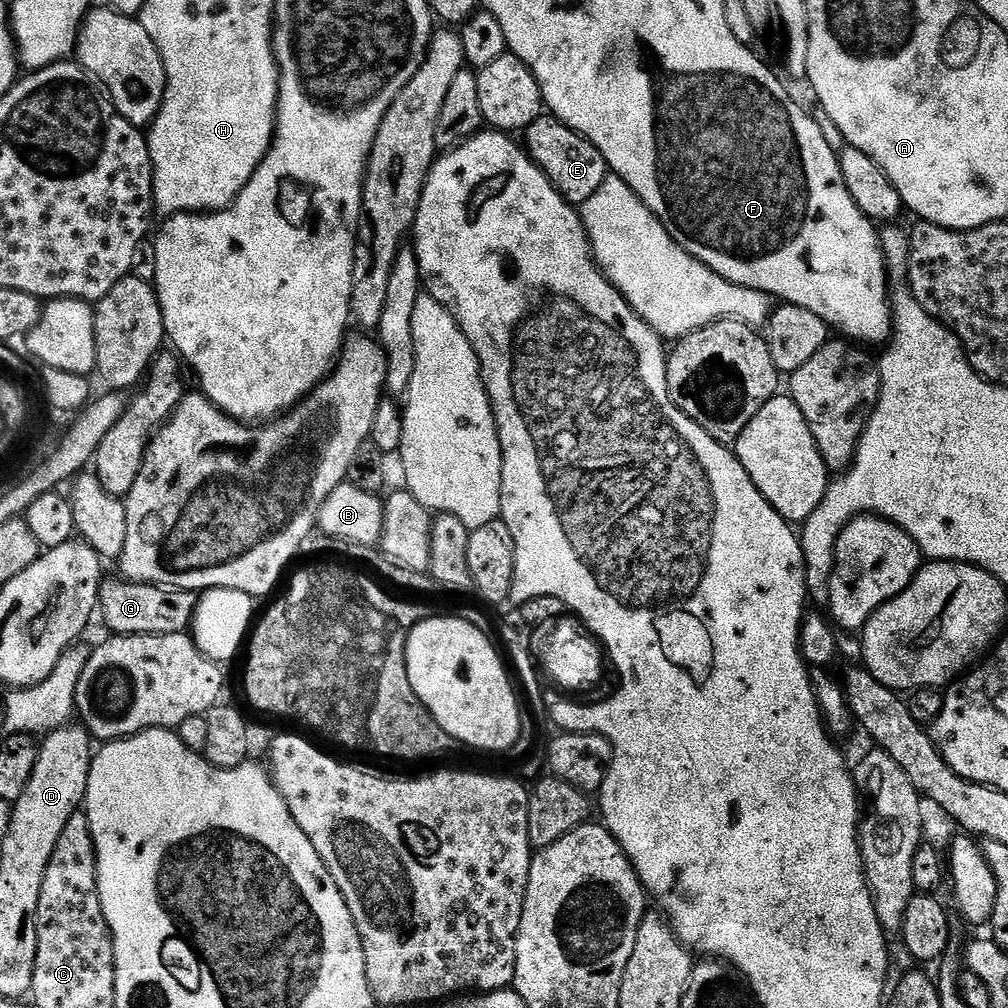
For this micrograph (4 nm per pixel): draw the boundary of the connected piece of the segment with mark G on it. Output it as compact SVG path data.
M123 578L105 579L100 586L99 615L104 615L104 624L109 633L118 636L161 636L162 634L187 633L192 627L192 616L196 612L197 593L181 588L161 588L159 584L134 584Z

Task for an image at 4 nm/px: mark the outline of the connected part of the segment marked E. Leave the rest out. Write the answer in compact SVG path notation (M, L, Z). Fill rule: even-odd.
M551 114L538 117L530 127L524 129L522 144L530 159L548 175L550 182L573 206L585 204L590 194L594 194L594 190L598 190L598 186L602 186L610 174L608 163L600 151L586 137L568 128Z

